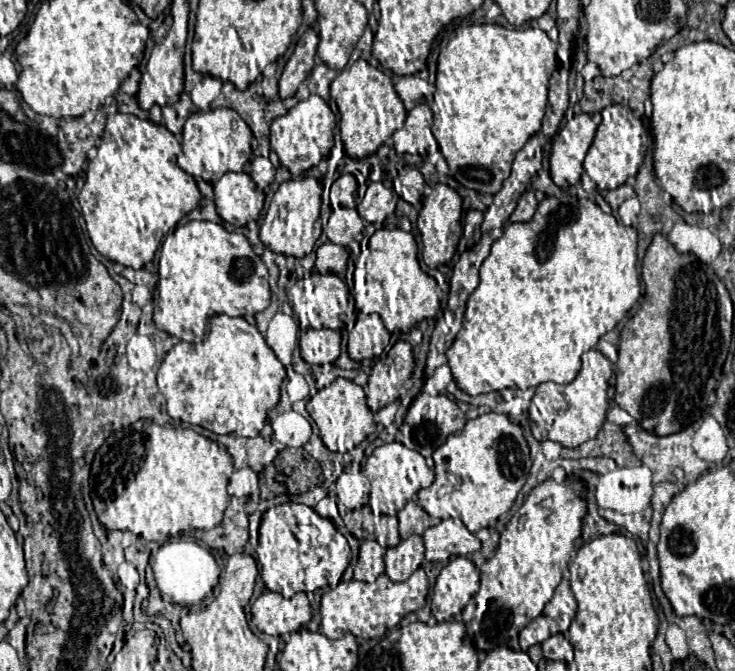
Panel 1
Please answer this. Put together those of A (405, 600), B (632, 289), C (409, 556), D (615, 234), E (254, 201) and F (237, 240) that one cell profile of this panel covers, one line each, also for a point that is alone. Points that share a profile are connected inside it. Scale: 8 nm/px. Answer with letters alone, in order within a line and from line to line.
A
B D
C
E
F

